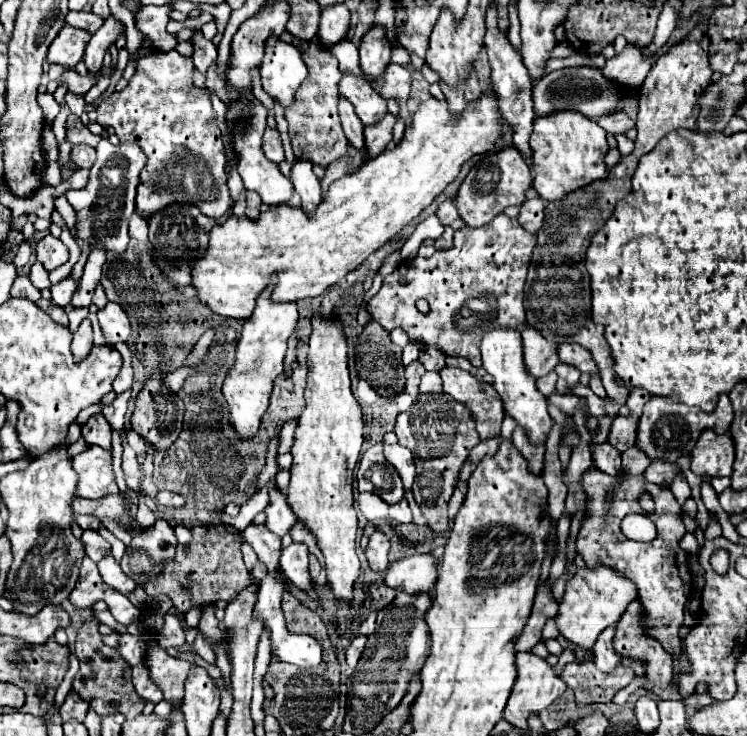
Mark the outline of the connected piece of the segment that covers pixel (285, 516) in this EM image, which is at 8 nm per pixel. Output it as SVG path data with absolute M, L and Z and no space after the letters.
M278 489L270 491L270 503L264 509L264 513L266 513L266 523L264 523L266 529L278 537L284 537L292 529L292 525L296 525L294 513L290 513L286 497Z

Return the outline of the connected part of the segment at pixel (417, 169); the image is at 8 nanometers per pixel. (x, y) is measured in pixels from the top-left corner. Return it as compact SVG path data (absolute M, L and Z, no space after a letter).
M484 97L476 109L464 109L456 115L448 111L444 101L428 99L414 113L412 127L406 129L404 139L392 151L384 151L378 157L366 161L358 173L350 173L334 181L312 217L306 217L302 209L294 209L290 205L278 205L274 209L268 209L258 219L238 219L232 215L224 225L216 225L210 231L210 245L192 267L192 287L198 291L200 301L218 315L248 319L254 311L256 297L268 287L272 275L276 275L278 279L270 293L272 301L290 303L322 295L348 271L356 269L372 251L376 251L394 235L398 235L406 223L416 219L420 211L426 209L434 201L434 197L440 195L446 185L456 179L460 165L466 159L490 151L494 141L502 133L498 119L500 111L496 107L496 101L488 97Z

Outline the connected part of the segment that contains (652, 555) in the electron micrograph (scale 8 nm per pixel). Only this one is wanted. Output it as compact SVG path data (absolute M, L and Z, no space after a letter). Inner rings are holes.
M590 467L582 473L580 483L586 491L586 517L582 521L576 539L576 551L584 557L588 567L604 563L618 569L618 573L630 577L636 583L638 599L642 601L644 611L648 615L646 617L646 625L650 627L648 633L652 637L658 637L658 641L662 641L662 645L666 645L666 649L674 653L674 673L676 673L680 657L678 627L684 621L684 605L692 589L692 575L686 565L686 553L678 547L678 541L686 533L684 521L680 517L680 503L674 499L670 489L648 483L644 475L610 477L608 473L598 471L598 467ZM644 491L648 491L656 499L656 511L648 517L656 525L658 535L650 543L632 541L620 529L620 521L628 513L644 513L636 501L638 493Z

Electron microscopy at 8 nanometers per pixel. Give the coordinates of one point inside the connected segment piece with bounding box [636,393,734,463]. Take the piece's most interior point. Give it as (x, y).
(667, 430)

